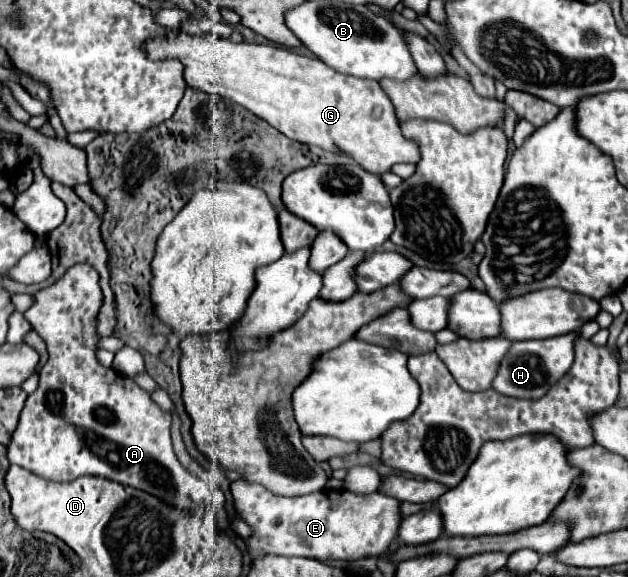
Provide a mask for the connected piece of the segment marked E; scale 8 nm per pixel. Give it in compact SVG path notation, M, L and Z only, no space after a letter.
M242 478L232 482L230 490L236 512L254 530L254 536L248 540L252 560L260 554L304 556L314 560L358 560L380 556L394 540L400 522L400 502L380 492L360 496L348 490L330 490L328 494L314 492L290 498L276 496L264 486Z

